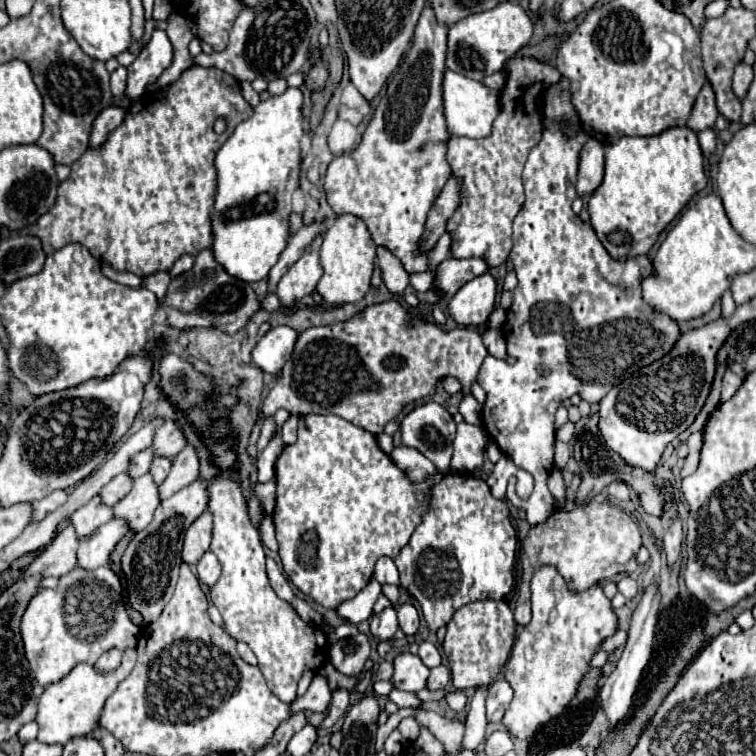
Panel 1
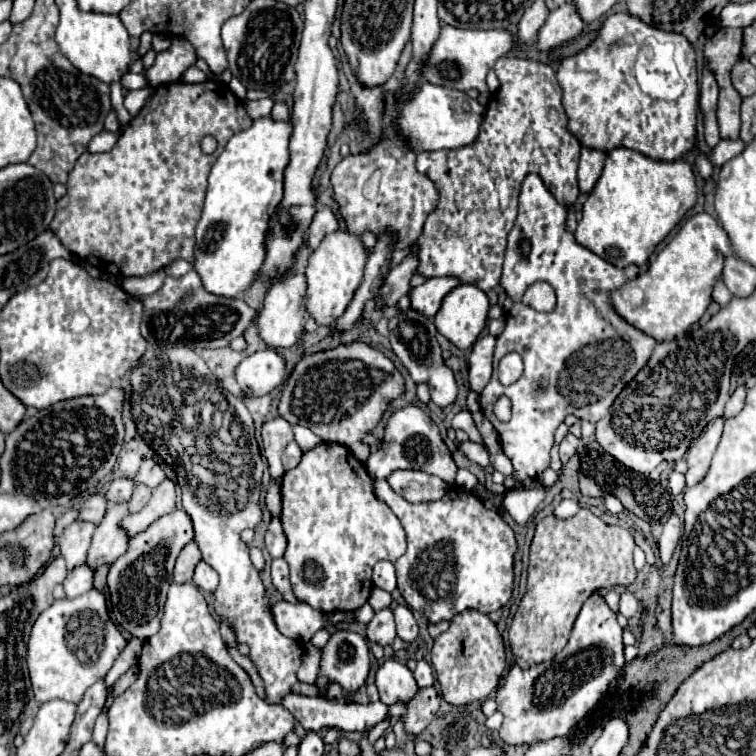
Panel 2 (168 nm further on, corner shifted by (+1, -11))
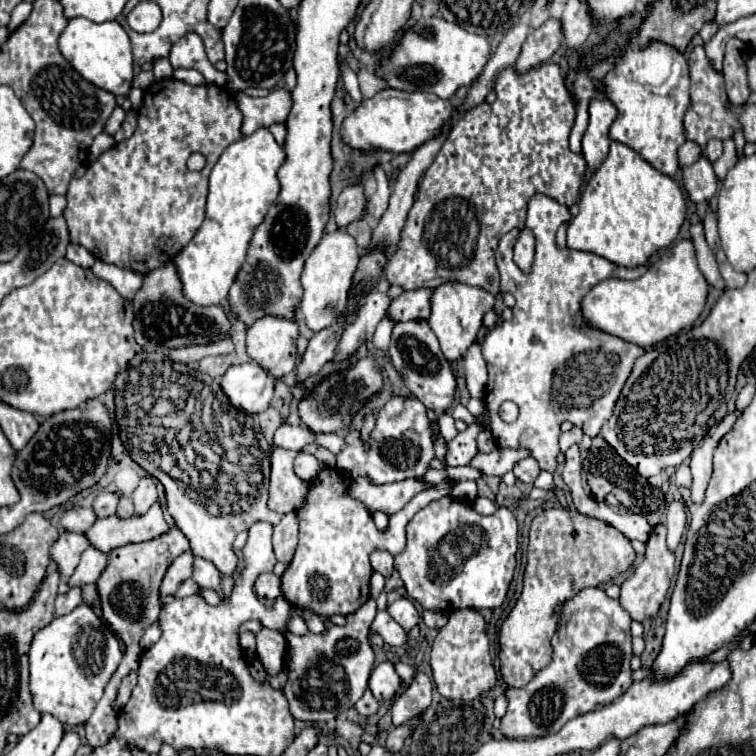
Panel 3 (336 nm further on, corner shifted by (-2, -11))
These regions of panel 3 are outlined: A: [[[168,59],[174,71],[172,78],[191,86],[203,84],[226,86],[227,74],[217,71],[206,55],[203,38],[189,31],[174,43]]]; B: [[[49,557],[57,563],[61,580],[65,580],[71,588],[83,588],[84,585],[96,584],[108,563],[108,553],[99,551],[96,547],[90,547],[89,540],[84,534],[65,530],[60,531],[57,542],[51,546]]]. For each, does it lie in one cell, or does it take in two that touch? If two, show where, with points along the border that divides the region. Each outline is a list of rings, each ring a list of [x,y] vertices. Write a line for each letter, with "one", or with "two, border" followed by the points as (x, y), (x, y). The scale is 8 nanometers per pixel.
A: two, border (174, 69), (177, 67), (195, 68), (200, 72), (206, 83)
B: two, border (89, 547), (80, 555), (74, 571), (65, 580)

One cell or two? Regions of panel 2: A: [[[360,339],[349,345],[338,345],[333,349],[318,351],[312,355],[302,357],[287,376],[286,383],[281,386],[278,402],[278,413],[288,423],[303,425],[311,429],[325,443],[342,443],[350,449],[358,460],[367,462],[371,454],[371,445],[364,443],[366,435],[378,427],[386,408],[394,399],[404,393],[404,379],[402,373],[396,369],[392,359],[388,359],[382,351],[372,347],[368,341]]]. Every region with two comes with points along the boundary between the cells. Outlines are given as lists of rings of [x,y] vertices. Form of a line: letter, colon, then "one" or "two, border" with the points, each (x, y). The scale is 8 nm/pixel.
A: one

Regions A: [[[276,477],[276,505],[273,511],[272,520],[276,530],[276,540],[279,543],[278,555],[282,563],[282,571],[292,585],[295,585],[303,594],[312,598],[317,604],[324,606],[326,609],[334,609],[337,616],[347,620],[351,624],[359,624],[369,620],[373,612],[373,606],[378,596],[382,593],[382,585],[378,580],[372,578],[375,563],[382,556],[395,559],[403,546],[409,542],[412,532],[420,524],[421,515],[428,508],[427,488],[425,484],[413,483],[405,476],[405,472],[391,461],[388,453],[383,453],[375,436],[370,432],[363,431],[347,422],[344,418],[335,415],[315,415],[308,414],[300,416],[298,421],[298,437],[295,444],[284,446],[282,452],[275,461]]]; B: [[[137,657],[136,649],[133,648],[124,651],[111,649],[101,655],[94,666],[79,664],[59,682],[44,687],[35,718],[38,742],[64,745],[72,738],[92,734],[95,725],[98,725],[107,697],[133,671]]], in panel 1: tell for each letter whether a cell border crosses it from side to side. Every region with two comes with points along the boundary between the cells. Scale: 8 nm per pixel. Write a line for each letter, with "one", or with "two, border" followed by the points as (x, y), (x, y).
A: two, border (371, 577), (358, 592), (352, 597), (343, 600), (334, 609)
B: two, border (124, 651), (120, 663), (112, 671), (99, 674), (94, 669), (94, 666)

